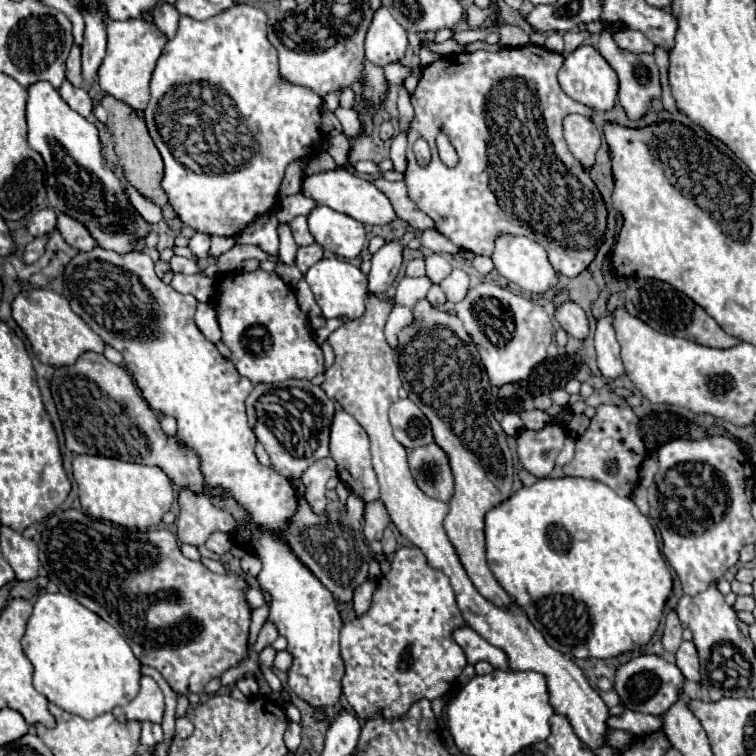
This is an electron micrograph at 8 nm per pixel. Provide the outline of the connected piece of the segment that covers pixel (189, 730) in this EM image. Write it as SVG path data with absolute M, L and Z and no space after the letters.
M187 716L177 718L177 738L186 739L193 733L194 726Z

